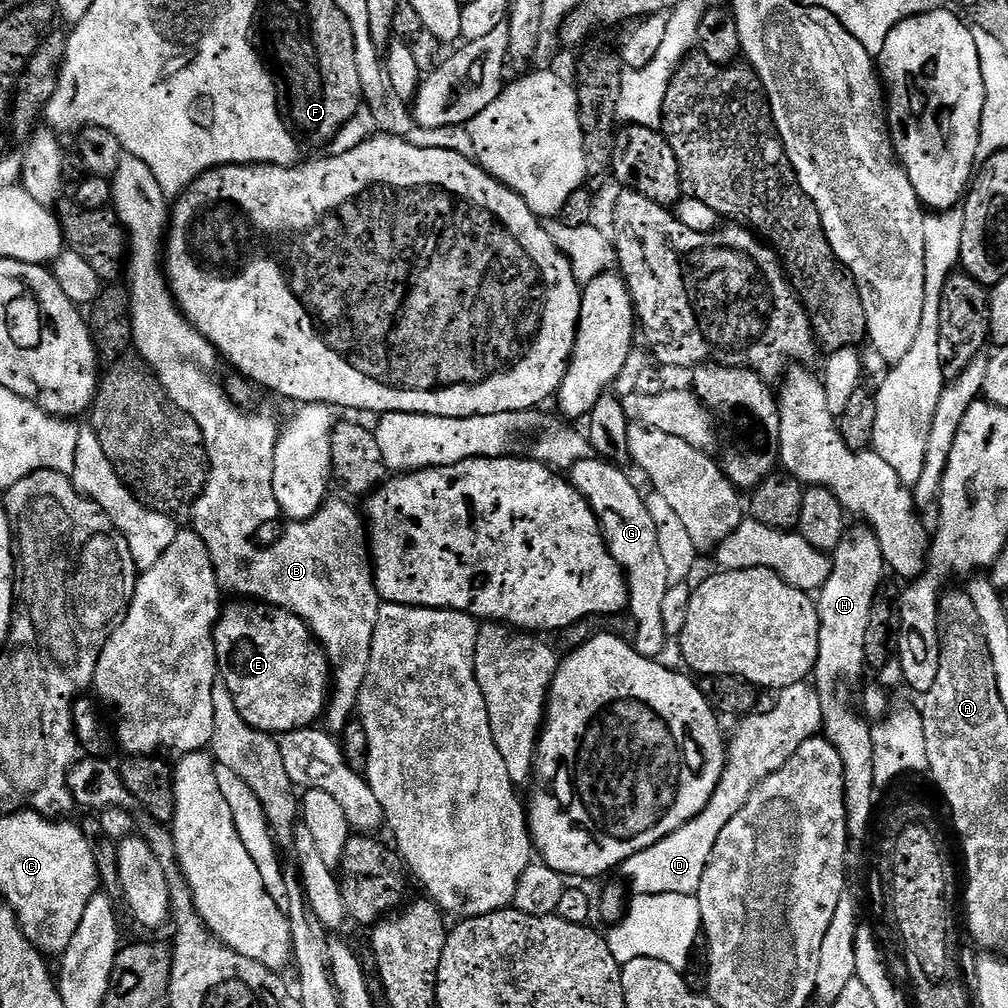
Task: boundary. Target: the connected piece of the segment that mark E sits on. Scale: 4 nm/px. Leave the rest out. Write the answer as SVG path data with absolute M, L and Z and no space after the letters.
M232 602L232 604L223 609L220 619L216 622L216 627L212 629L212 646L214 649L214 659L216 661L216 671L219 679L226 682L226 687L233 696L234 706L237 707L238 714L244 719L250 727L257 728L259 731L271 734L283 734L293 732L299 728L311 728L323 717L326 711L326 705L330 699L330 669L328 667L328 657L325 656L321 645L318 643L312 631L303 620L293 616L285 608L275 608L273 604L263 602Z

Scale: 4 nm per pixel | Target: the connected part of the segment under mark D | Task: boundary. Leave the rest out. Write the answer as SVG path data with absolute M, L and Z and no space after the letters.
M805 682L795 684L789 688L781 688L777 696L780 697L777 698L776 705L769 712L753 711L737 723L740 725L737 726L736 733L733 736L731 733L730 739L726 744L724 773L706 807L690 822L686 822L681 828L674 830L674 834L662 838L657 844L642 850L638 854L634 854L622 866L625 880L623 883L632 896L653 896L654 894L696 896L700 891L702 874L706 870L706 866L712 857L714 846L718 842L718 834L722 834L722 830L726 830L726 822L730 822L730 818L734 818L734 814L738 814L738 810L742 810L742 806L746 806L752 791L767 776L782 770L782 766L786 766L786 762L790 762L790 758L794 758L794 754L798 754L798 746L802 746L802 742L821 735L824 727L822 702L820 701L820 695L818 695L811 683Z

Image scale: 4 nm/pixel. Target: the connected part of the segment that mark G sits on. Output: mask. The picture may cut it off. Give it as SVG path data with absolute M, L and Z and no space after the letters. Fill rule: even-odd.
M599 458L580 460L570 469L570 483L584 495L586 502L592 508L592 513L596 515L596 520L600 523L600 532L604 535L604 544L608 547L608 553L616 559L616 564L626 577L627 611L638 626L638 634L634 641L635 650L648 660L655 660L663 657L664 647L670 644L670 637L666 634L662 622L662 602L665 601L670 585L669 571L666 570L665 559L662 558L661 547L658 546L658 530L654 520L650 518L645 497L632 485L631 478L624 471L623 467Z

